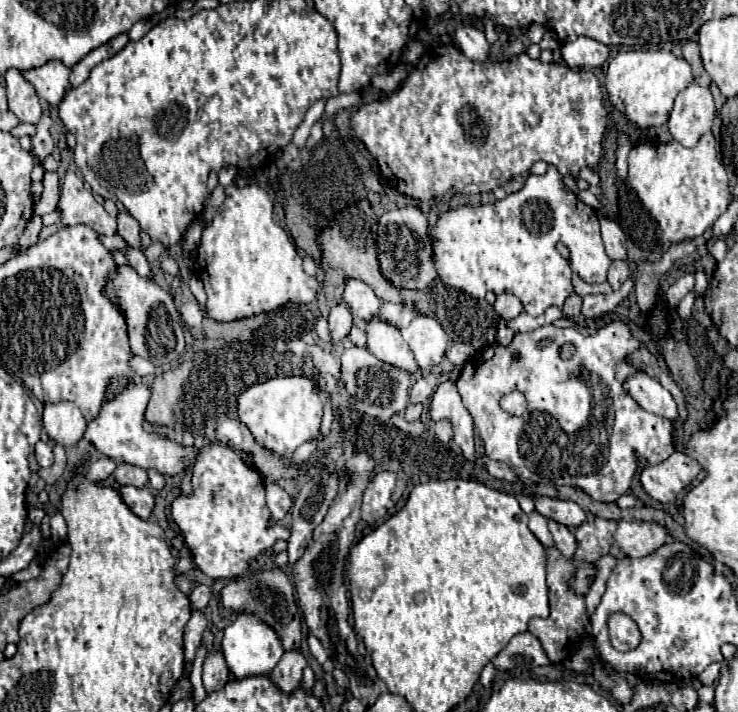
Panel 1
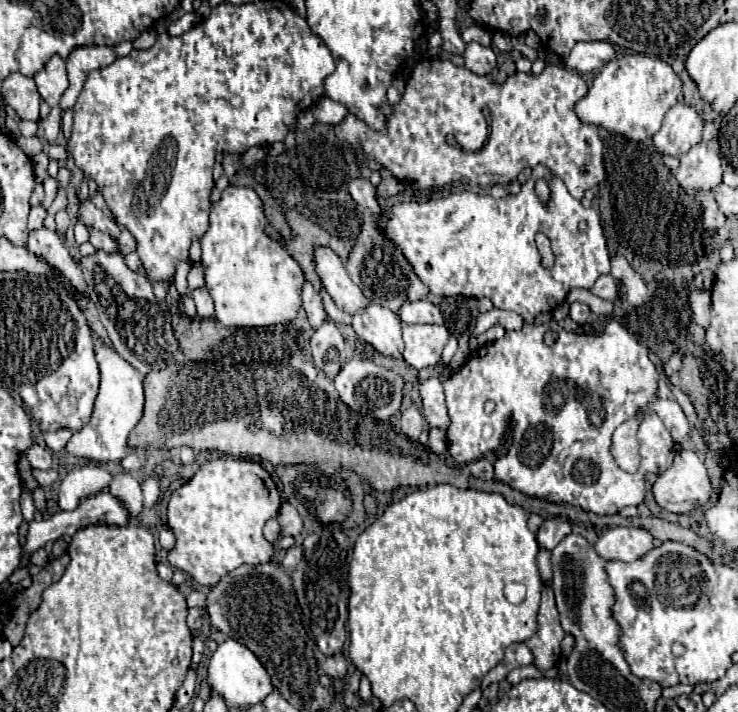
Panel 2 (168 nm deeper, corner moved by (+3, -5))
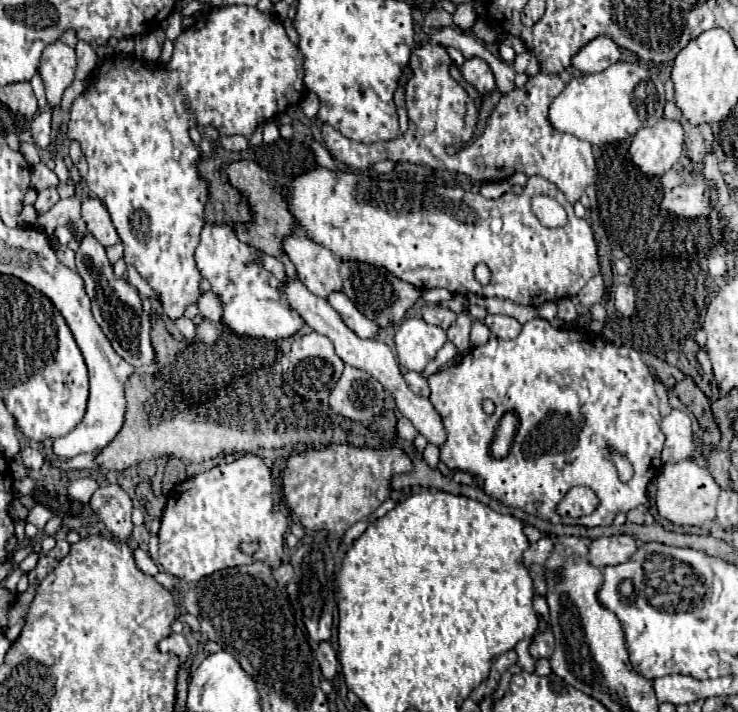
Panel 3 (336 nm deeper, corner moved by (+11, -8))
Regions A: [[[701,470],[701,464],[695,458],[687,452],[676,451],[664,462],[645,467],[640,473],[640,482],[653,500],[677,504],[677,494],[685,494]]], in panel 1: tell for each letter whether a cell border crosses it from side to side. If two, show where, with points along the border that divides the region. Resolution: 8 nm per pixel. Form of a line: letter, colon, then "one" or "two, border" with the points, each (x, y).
A: one

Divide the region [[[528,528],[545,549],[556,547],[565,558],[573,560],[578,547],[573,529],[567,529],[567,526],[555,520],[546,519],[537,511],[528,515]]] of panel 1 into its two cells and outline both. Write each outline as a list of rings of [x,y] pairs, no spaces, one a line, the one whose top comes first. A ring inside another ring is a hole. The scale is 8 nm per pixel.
[[[533,511],[528,515],[528,528],[535,534],[535,537],[539,539],[545,549],[554,547],[554,540],[552,540],[552,534],[548,528],[548,519],[541,516],[539,512]]]
[[[548,519],[548,528],[552,534],[552,540],[554,540],[554,547],[556,547],[565,558],[573,560],[578,547],[573,529],[567,529],[567,526],[563,526],[555,522],[555,520],[550,519]]]

